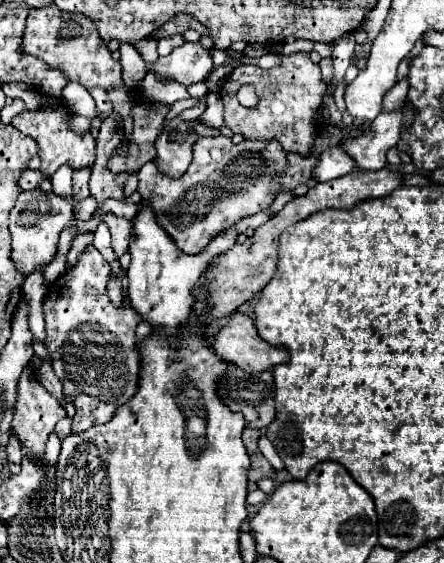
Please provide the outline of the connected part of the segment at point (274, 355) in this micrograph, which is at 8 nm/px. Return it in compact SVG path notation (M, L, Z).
M233 313L233 317L229 319L229 323L215 335L213 351L221 359L225 359L229 363L235 363L237 367L241 367L243 371L247 371L249 375L259 375L263 371L271 371L275 365L281 365L281 363L289 361L287 349L269 345L267 341L259 339L259 333L257 333L257 327L255 327L253 319L247 317L247 315L243 315L243 313Z

